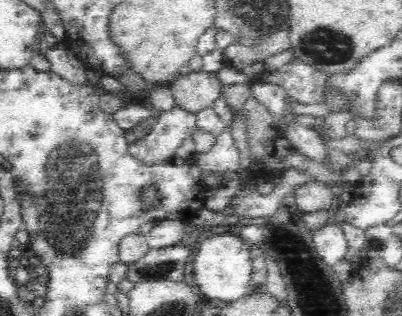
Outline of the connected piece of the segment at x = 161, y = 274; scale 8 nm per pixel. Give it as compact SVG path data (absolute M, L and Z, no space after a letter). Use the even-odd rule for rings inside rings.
M178 245L163 249L150 249L141 260L127 265L125 280L132 284L165 279L183 282L186 262L190 254L192 252L188 248Z

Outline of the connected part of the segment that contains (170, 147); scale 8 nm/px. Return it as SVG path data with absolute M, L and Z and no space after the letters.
M176 105L164 110L157 116L158 120L150 133L134 141L132 153L146 164L164 162L175 157L176 149L192 134L197 126L197 113L188 112Z

